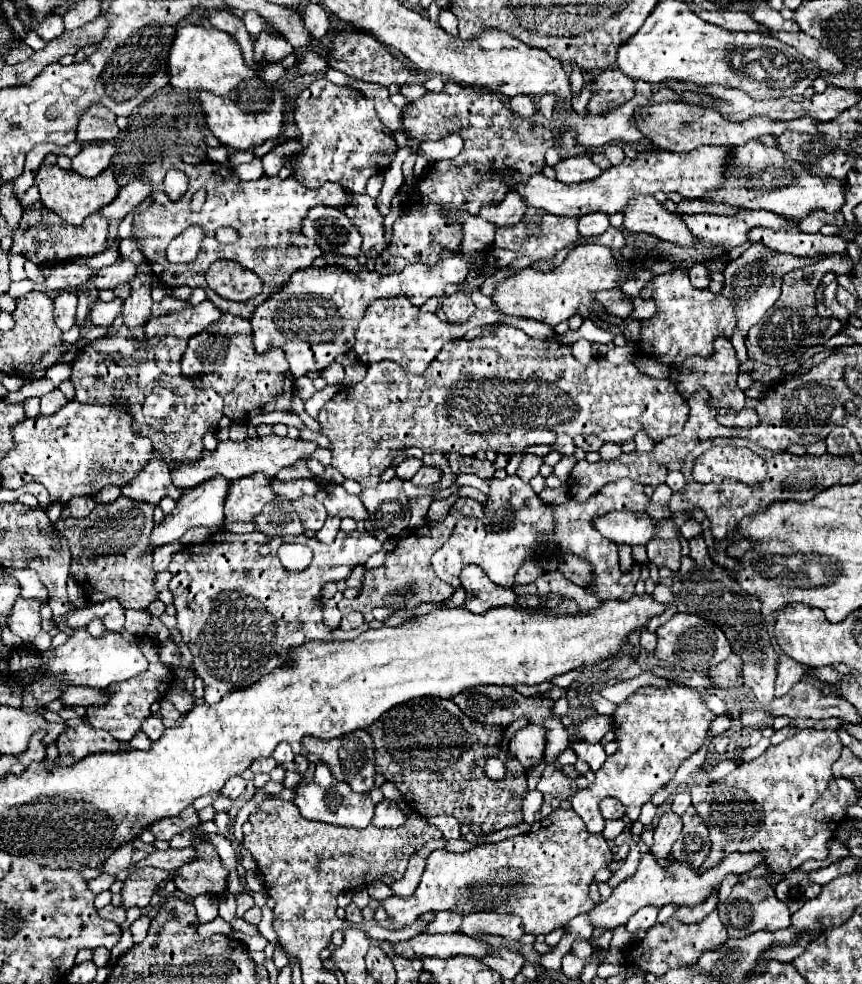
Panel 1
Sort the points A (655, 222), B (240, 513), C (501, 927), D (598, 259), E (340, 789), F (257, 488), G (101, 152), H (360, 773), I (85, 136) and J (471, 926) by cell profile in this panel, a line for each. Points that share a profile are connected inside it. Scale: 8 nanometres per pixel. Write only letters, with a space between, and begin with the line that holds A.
A
B F
C J
D
E
G
H
I

